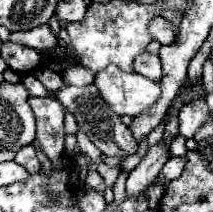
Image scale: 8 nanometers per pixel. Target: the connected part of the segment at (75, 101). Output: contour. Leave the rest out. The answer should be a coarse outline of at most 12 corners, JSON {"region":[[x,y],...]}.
{"region":[[31,74],[31,96],[51,96],[105,156],[137,152],[129,128],[95,84],[49,92]]}

